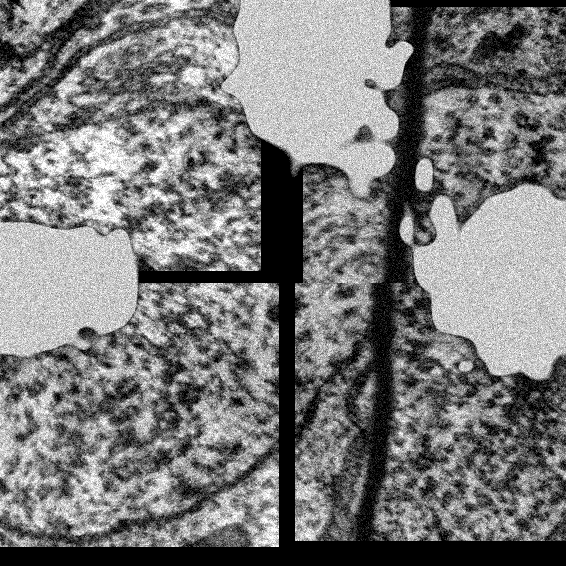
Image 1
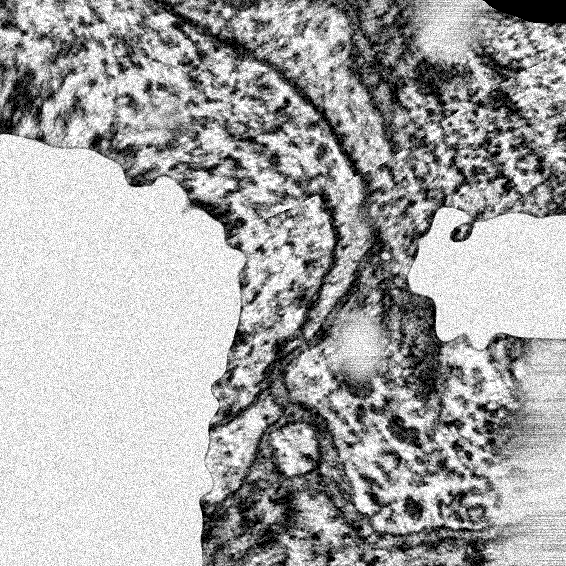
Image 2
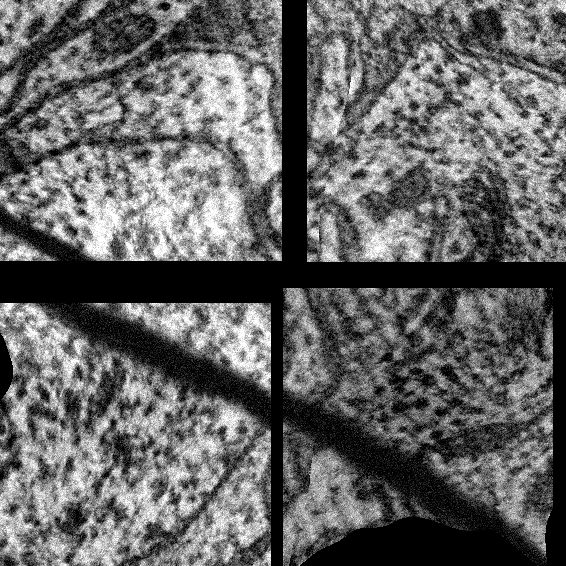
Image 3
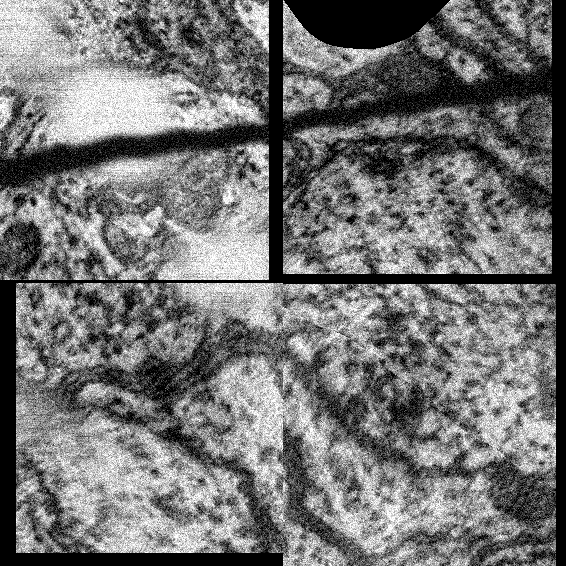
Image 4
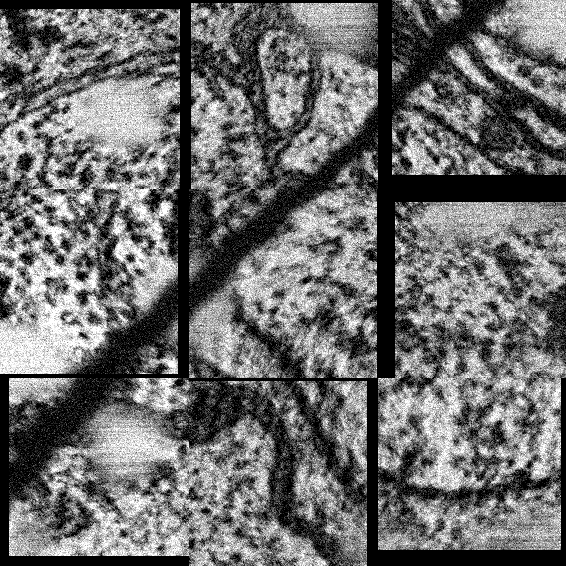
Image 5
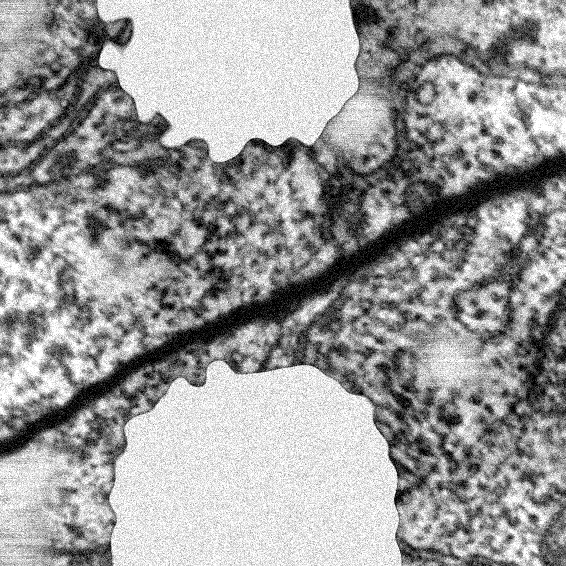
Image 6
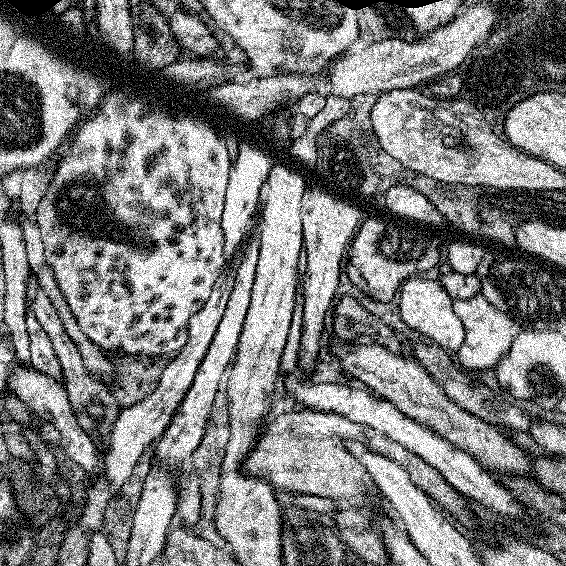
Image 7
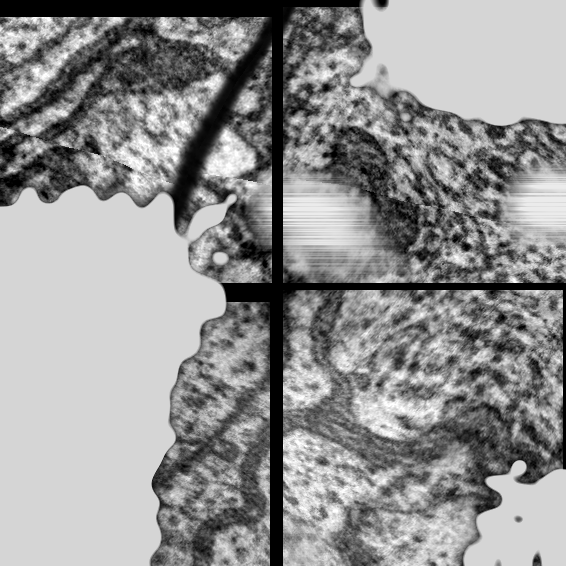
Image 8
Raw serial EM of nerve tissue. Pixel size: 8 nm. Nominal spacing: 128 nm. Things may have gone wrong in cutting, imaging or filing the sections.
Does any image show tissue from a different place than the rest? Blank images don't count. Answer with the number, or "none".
7

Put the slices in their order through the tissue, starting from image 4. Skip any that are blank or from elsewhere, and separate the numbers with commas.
4, 8, 5, 3, 2, 6, 1

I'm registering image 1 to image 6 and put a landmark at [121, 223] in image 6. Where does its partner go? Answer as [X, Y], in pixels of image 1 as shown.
[89, 171]

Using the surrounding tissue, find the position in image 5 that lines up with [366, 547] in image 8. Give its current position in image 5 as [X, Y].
[190, 508]

